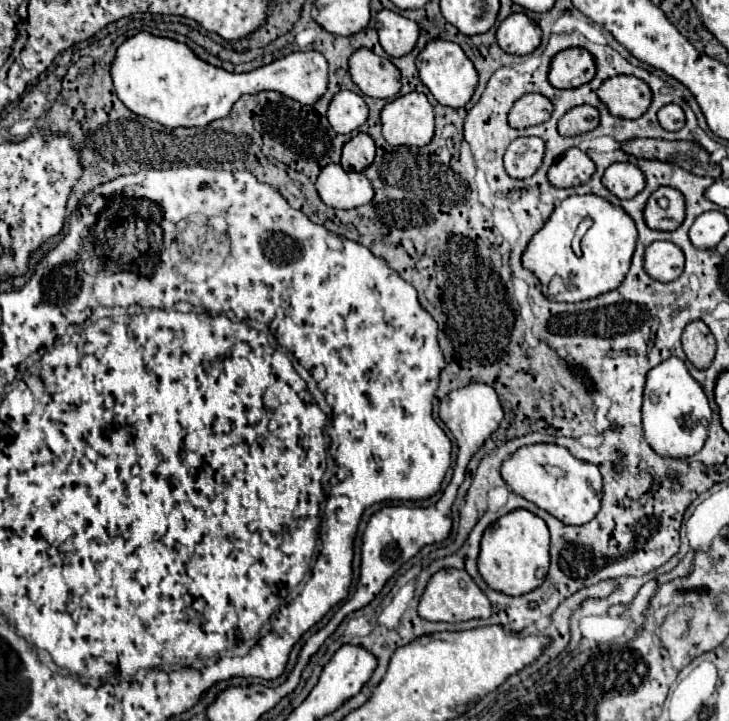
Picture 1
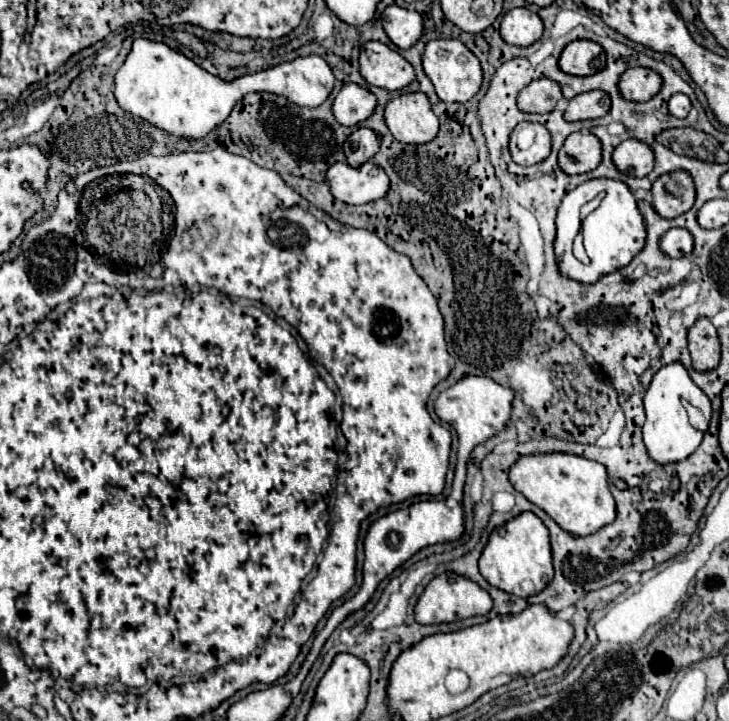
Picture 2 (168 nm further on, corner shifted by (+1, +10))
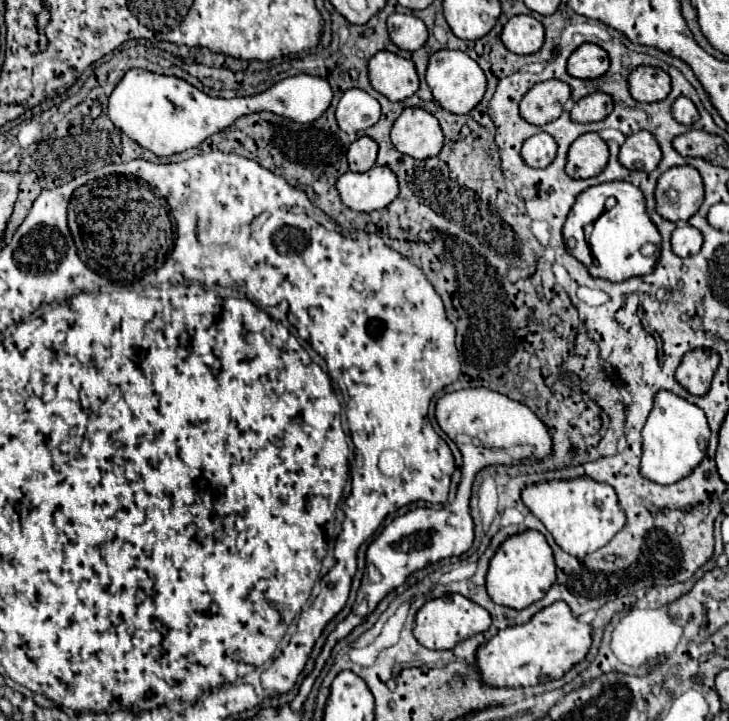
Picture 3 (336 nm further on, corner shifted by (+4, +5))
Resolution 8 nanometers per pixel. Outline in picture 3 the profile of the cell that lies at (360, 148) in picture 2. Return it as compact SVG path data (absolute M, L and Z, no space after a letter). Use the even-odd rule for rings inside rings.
M366 135L356 139L348 149L350 171L364 173L364 171L372 169L376 163L376 153L378 153L378 143L374 139L370 139Z

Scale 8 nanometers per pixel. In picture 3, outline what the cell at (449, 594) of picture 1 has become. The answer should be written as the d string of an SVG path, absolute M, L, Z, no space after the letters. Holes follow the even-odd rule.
M446 595L440 599L428 601L418 613L414 623L414 637L416 641L426 649L454 649L458 641L464 641L466 637L472 637L474 633L482 633L492 625L492 619L486 609L476 605L474 601L462 597L462 595Z

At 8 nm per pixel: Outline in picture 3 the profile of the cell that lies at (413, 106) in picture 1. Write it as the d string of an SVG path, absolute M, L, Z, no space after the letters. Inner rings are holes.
M404 109L392 127L394 147L414 159L436 157L444 145L438 119L424 109Z

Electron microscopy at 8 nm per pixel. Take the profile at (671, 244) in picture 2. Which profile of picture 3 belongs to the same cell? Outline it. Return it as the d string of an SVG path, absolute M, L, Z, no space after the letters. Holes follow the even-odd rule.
M682 225L672 233L672 251L678 257L690 257L702 249L702 241L704 237L698 229L694 229L692 225Z

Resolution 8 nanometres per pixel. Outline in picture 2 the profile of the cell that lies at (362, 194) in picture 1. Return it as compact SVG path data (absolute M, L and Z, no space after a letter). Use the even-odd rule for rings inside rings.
M367 160L363 166L353 168L347 162L335 162L327 170L331 194L345 204L367 204L385 196L389 178L381 166Z

